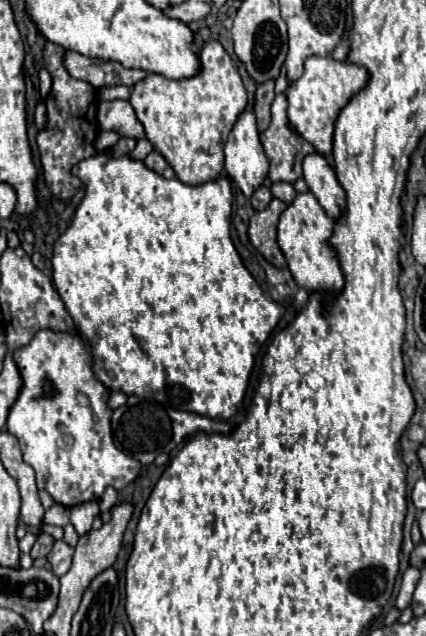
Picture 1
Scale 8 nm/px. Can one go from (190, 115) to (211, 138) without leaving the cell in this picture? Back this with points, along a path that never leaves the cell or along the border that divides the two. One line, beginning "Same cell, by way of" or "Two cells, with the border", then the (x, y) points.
Same cell, by way of (199, 142)

